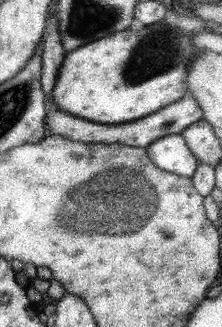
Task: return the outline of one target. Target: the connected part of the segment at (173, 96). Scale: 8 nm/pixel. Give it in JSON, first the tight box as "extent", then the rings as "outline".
{"extent":[51,26,198,125],"outline":[[[170,26],[138,30],[116,32],[68,52],[51,92],[53,104],[78,118],[116,125],[142,119],[184,98],[187,66],[198,56],[192,40]]]}

